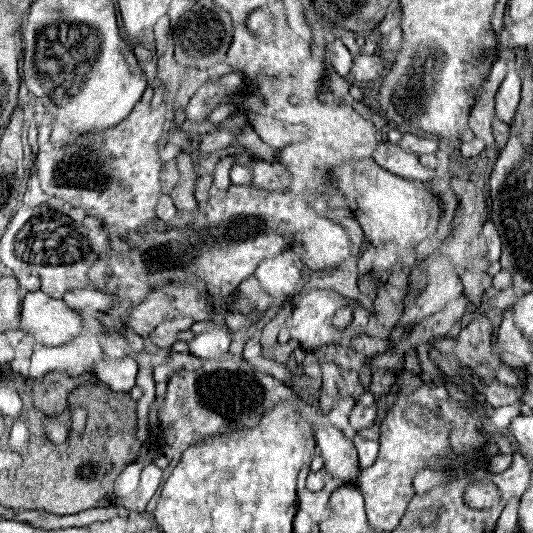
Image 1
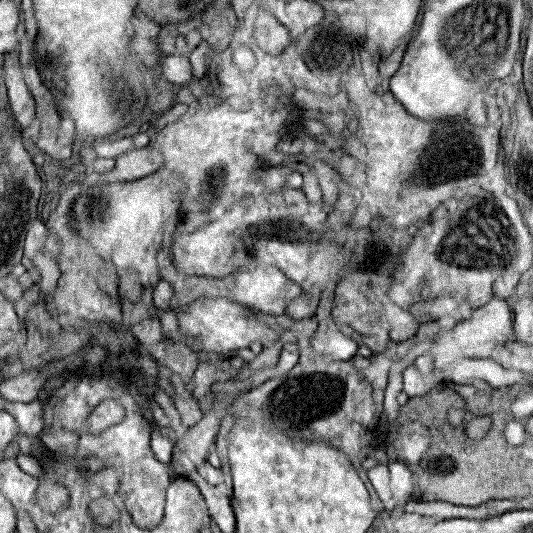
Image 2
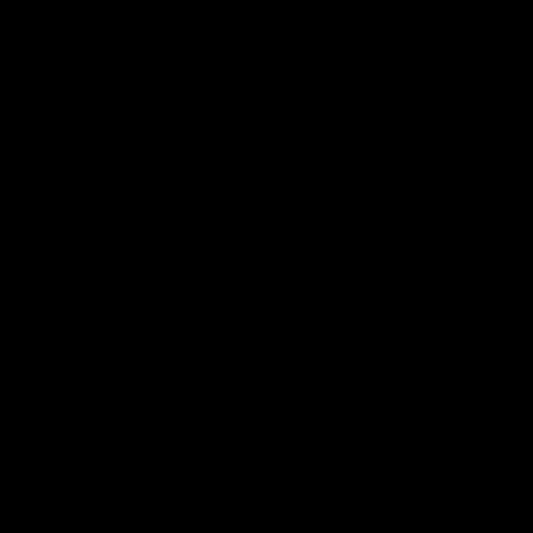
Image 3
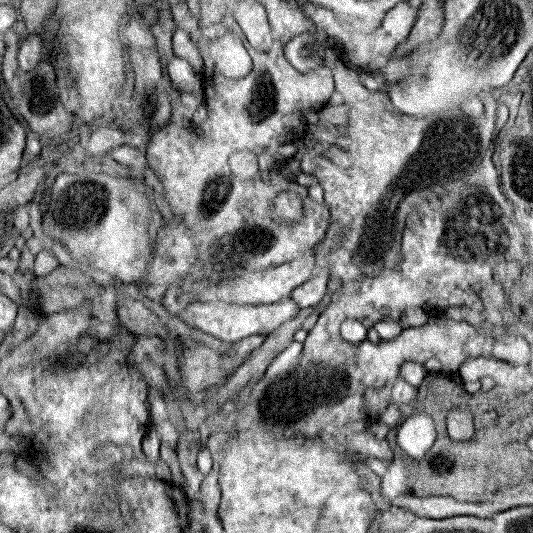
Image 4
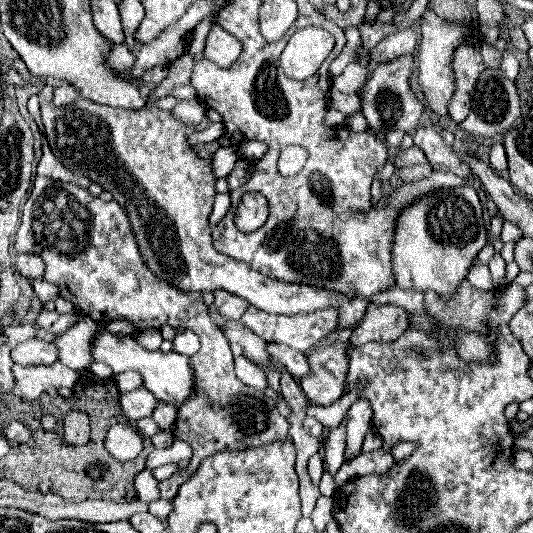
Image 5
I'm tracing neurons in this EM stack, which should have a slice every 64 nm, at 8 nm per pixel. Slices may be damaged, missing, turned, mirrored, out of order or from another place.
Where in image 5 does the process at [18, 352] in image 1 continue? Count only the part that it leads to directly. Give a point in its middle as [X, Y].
[74, 350]

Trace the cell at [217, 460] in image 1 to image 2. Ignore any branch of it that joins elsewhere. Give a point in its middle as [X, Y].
[298, 505]

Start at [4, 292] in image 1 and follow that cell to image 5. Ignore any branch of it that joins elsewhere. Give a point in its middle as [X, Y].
[0, 368]

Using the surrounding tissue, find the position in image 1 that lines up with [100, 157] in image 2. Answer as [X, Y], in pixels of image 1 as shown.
[433, 153]

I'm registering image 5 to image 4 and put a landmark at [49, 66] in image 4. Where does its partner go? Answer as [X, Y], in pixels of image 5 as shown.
[483, 73]

